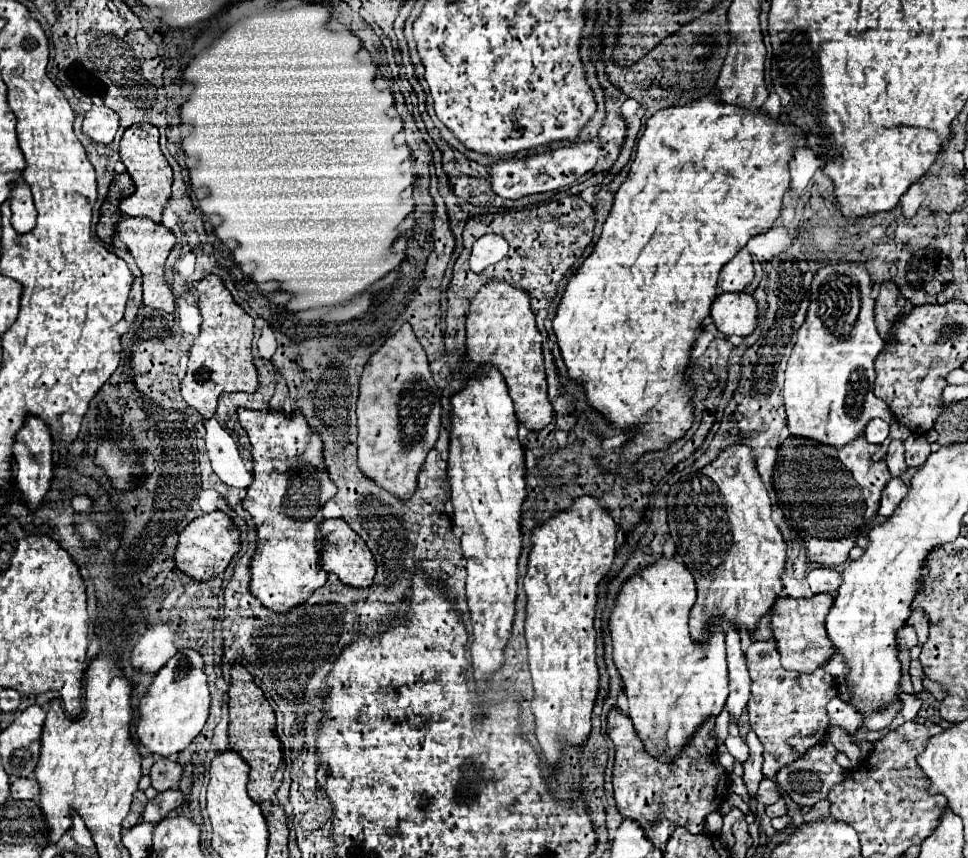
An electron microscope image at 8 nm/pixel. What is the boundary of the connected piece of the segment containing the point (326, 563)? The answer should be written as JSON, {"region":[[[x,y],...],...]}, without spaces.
{"region":[[[324,519],[320,525],[322,533],[322,551],[320,551],[320,565],[326,573],[338,575],[338,579],[350,587],[368,587],[376,575],[376,561],[370,553],[368,545],[362,537],[348,527],[344,519]]]}

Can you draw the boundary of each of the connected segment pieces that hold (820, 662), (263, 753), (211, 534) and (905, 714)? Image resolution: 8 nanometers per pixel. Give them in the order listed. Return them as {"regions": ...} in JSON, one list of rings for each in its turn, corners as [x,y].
{"regions":[[[[822,593],[814,595],[812,599],[778,599],[774,603],[774,609],[770,611],[772,617],[772,631],[774,639],[780,649],[782,657],[782,667],[788,671],[798,671],[798,673],[812,673],[818,667],[824,667],[828,659],[836,653],[832,641],[826,635],[824,619],[834,605],[834,597]]],[[[232,665],[230,675],[232,675],[228,691],[230,749],[236,751],[250,765],[250,781],[248,781],[250,799],[256,801],[260,807],[268,807],[272,803],[272,795],[282,783],[282,773],[284,773],[282,745],[276,737],[276,717],[266,697],[262,695],[262,689],[256,687],[252,675],[242,665]]],[[[214,511],[214,513],[204,513],[196,517],[184,527],[184,531],[180,533],[174,561],[176,561],[176,567],[188,577],[196,581],[208,581],[220,575],[228,567],[228,563],[238,553],[238,549],[240,549],[240,531],[236,529],[236,525],[230,521],[226,513]]],[[[900,693],[898,697],[900,697],[900,703],[902,703],[902,709],[900,709],[900,713],[896,715],[896,719],[894,719],[894,723],[892,723],[890,729],[898,727],[898,725],[902,725],[902,723],[906,723],[906,721],[912,721],[912,719],[918,715],[920,707],[922,707],[922,701],[920,701],[916,695]]]]}

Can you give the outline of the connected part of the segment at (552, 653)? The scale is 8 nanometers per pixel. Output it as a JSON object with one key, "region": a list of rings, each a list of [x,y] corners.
{"region":[[[580,497],[566,513],[558,513],[546,525],[538,525],[532,533],[532,553],[528,557],[528,575],[524,579],[524,589],[528,597],[526,609],[526,643],[528,661],[534,683],[532,713],[536,719],[536,739],[540,749],[550,763],[556,767],[562,759],[566,747],[580,747],[590,735],[590,719],[594,701],[600,689],[600,675],[596,665],[596,597],[598,583],[606,577],[616,555],[616,525],[606,509],[598,505],[594,497]]]}

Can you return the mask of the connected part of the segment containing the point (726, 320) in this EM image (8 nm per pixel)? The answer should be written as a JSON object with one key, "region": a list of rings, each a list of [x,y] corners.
{"region":[[[722,293],[712,305],[712,319],[724,335],[748,337],[758,325],[758,305],[748,293]]]}

